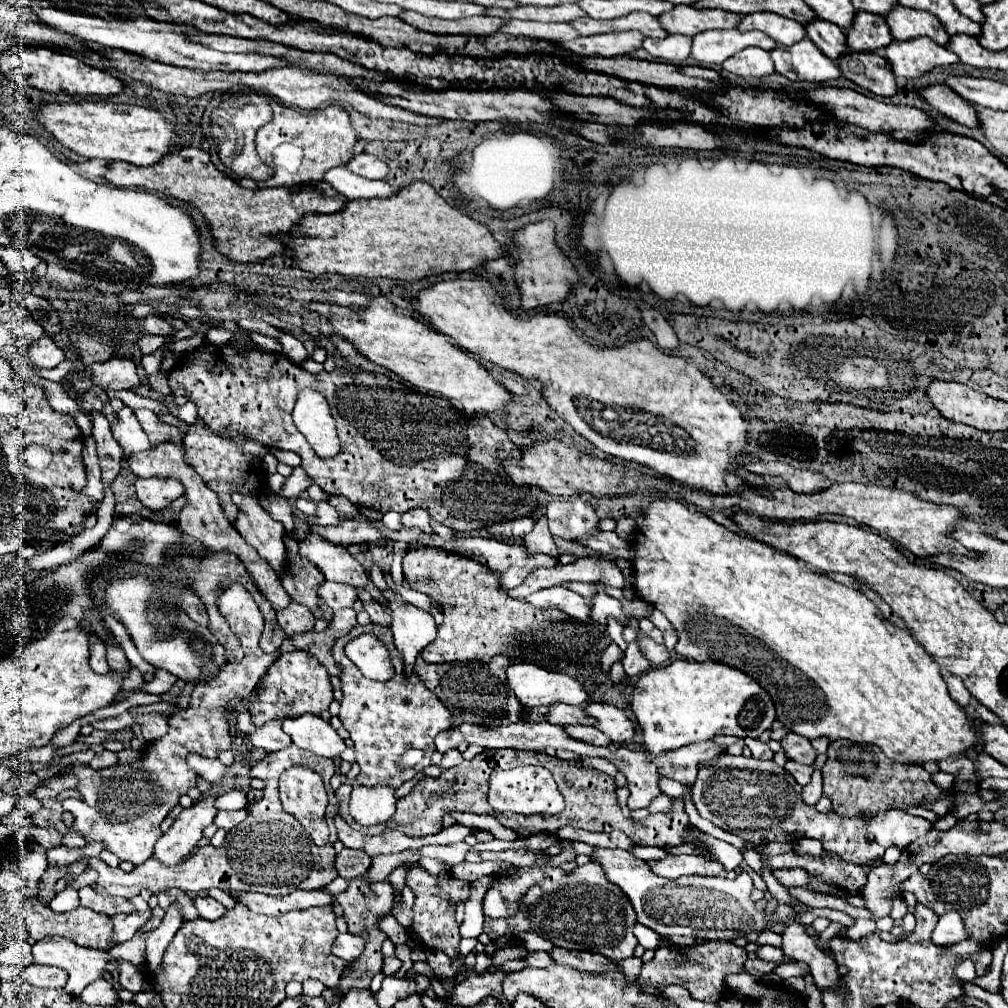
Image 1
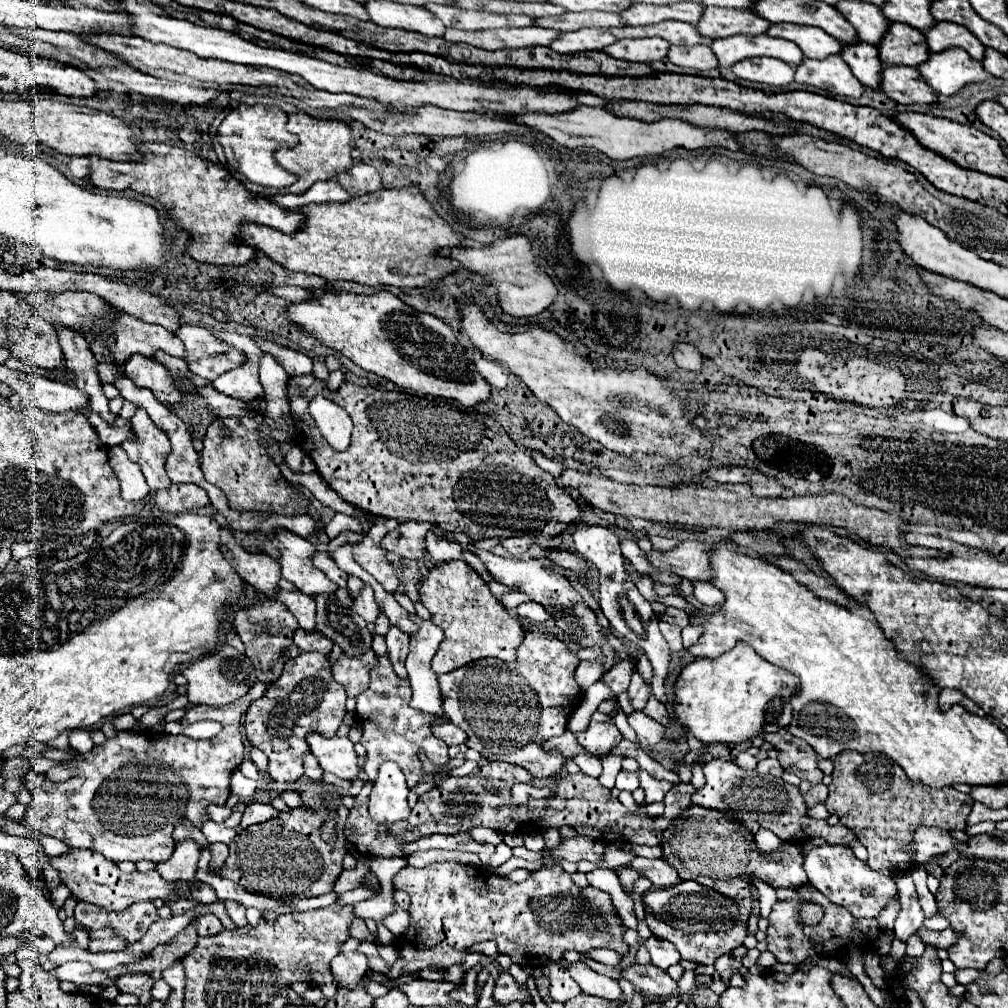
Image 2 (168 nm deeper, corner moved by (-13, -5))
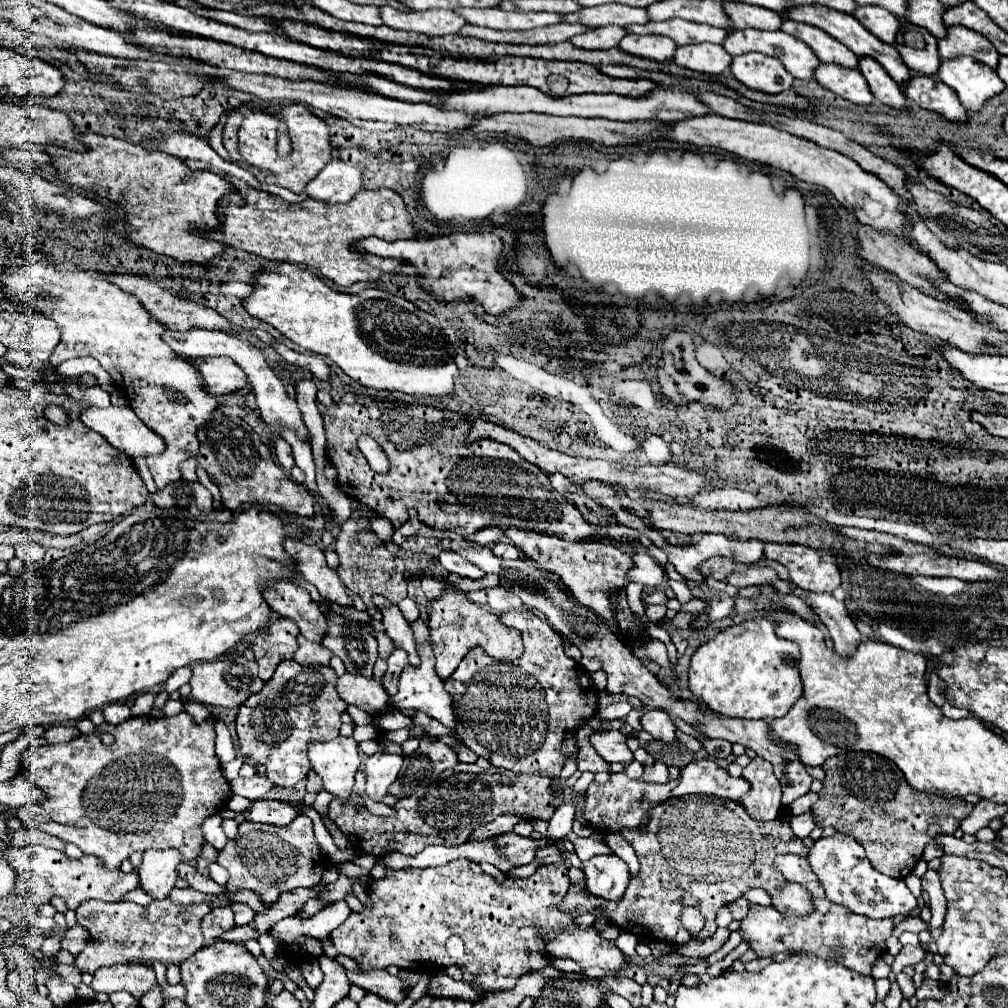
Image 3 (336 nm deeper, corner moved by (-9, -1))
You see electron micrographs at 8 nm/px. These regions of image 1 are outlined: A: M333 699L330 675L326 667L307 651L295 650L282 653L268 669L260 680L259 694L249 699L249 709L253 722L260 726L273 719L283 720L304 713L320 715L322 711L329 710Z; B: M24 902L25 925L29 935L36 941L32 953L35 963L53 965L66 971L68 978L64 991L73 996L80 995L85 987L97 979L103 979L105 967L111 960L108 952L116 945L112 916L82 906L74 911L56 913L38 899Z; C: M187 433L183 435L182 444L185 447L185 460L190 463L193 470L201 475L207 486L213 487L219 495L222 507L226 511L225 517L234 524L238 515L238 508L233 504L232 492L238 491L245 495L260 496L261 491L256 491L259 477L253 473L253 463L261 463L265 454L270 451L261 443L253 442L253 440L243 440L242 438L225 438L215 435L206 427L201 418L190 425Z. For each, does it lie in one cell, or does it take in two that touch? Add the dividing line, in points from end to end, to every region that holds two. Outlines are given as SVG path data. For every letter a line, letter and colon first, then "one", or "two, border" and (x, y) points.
A: one
B: two, border (36, 941), (46, 937), (63, 937), (80, 946), (92, 947), (107, 952)
C: one

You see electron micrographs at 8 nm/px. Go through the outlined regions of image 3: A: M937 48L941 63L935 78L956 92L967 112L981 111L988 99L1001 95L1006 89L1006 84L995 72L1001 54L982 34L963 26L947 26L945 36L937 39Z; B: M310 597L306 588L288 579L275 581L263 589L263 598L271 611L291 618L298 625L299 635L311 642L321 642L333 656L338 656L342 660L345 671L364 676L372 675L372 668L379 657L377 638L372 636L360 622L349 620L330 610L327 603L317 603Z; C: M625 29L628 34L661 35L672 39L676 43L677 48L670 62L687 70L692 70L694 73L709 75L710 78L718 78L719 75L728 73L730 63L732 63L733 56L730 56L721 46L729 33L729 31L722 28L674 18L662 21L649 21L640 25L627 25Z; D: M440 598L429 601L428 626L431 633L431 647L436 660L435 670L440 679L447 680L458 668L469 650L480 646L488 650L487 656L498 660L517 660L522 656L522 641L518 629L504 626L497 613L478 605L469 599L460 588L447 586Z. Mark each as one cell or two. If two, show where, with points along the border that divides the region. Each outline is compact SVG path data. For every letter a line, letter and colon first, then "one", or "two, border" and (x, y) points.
A: two, border (941, 59), (958, 55), (970, 55), (977, 61), (986, 63), (994, 69)
B: two, border (318, 603), (318, 609), (322, 613), (326, 625), (326, 631), (321, 637), (321, 641)
C: two, border (720, 45), (703, 41), (677, 46)
D: one

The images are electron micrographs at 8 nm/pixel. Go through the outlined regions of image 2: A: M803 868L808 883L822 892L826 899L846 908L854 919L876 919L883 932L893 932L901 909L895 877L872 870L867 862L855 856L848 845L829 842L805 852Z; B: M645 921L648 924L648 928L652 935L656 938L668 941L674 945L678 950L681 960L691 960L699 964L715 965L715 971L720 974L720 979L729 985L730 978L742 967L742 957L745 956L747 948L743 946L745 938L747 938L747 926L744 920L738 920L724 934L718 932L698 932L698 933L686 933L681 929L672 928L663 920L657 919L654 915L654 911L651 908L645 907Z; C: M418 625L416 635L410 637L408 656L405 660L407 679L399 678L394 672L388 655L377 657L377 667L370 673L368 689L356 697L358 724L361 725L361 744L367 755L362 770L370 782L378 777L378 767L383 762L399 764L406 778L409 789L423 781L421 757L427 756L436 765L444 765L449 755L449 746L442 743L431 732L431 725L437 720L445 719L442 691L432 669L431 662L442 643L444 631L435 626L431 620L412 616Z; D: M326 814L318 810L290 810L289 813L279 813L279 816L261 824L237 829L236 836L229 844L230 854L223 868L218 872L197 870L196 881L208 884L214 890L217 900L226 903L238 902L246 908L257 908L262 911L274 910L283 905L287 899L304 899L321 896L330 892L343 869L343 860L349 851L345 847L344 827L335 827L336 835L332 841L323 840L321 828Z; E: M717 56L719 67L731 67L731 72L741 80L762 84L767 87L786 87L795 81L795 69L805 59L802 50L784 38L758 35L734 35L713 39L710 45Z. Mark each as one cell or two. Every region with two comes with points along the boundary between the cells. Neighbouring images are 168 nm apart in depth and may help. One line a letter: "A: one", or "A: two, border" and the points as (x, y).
A: two, border (898, 899), (894, 898), (874, 918)
B: two, border (742, 946), (738, 945), (730, 949), (721, 955), (715, 961), (715, 964)
C: two, border (408, 678), (408, 686), (411, 692), (409, 704), (428, 714), (433, 714), (438, 719)
D: two, border (218, 872), (221, 876), (232, 879), (249, 891), (269, 895), (282, 901)
E: two, border (730, 66), (739, 59), (746, 57), (771, 56), (795, 68)

